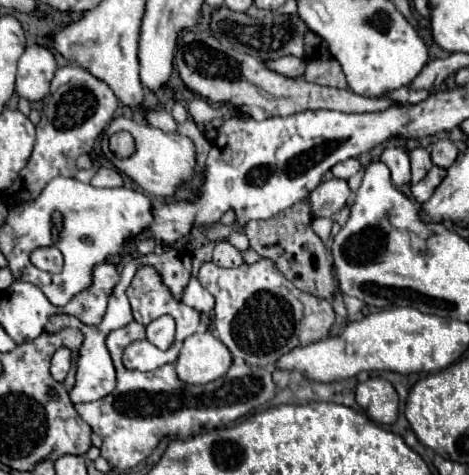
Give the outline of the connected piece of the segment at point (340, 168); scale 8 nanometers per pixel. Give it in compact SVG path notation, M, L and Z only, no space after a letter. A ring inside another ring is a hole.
M347 159L347 161L343 161L343 163L337 163L337 165L331 169L331 173L333 173L333 177L349 179L349 177L355 175L359 169L361 169L359 159Z

